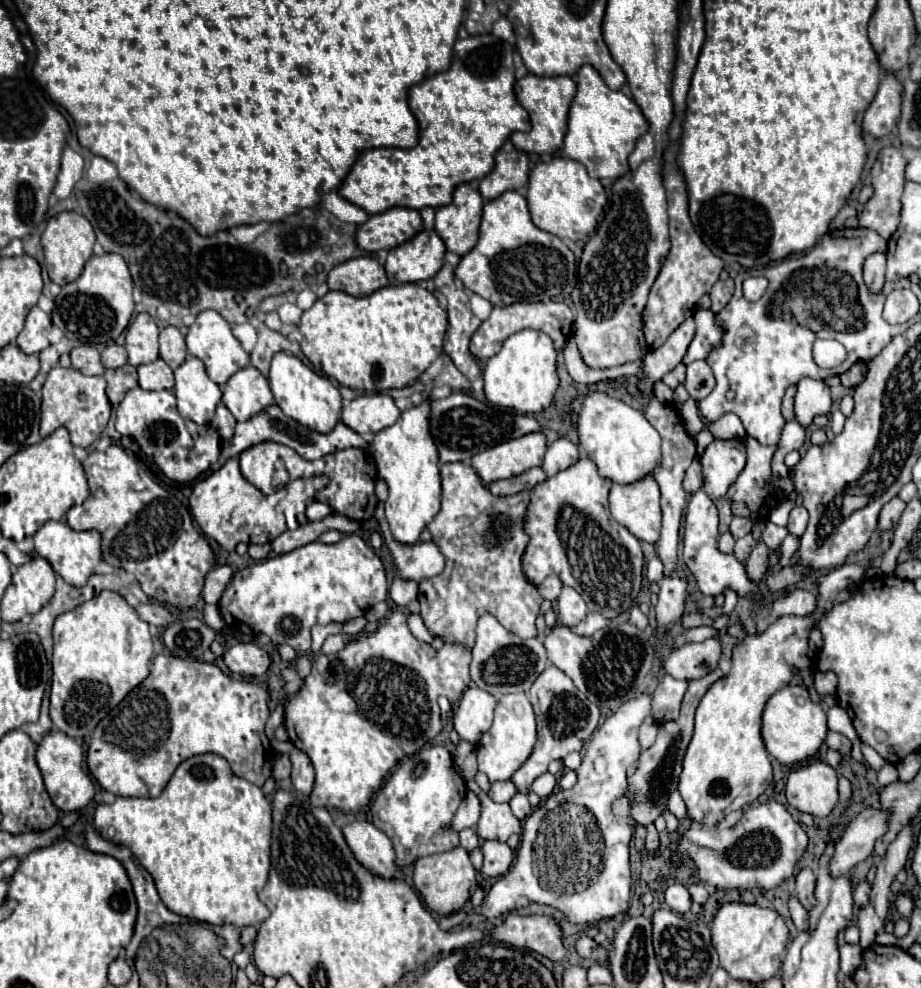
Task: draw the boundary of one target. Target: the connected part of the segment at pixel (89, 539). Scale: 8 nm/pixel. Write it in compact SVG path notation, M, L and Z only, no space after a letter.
M50 520L34 534L34 554L46 558L54 572L60 574L72 586L84 586L94 574L94 568L102 562L102 536L96 530L76 532L66 522Z

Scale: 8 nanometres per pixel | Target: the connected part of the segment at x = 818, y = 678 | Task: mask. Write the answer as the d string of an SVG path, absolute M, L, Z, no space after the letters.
M816 672L814 674L814 688L820 696L836 692L836 684L838 684L838 678L834 672Z

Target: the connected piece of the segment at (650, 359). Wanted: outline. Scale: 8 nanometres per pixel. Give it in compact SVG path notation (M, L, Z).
M688 318L686 322L682 322L682 326L674 330L674 334L670 334L670 338L666 338L666 342L658 350L650 350L644 356L644 368L638 382L638 390L642 396L654 396L654 384L682 362L694 338L694 330L694 318Z

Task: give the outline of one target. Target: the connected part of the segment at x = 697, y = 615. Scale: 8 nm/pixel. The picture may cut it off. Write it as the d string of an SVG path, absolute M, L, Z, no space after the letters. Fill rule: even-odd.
M692 612L692 614L686 614L682 618L682 624L684 624L684 628L696 628L702 624L710 624L710 618L704 616L702 612Z

